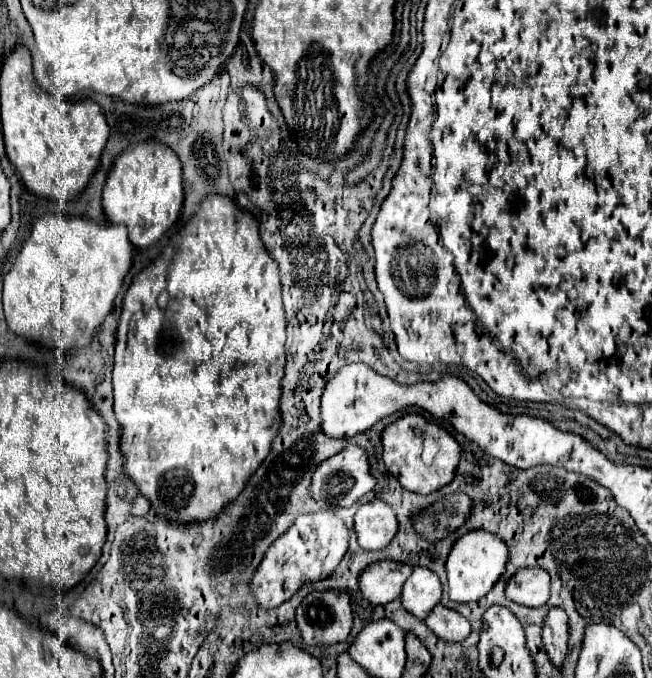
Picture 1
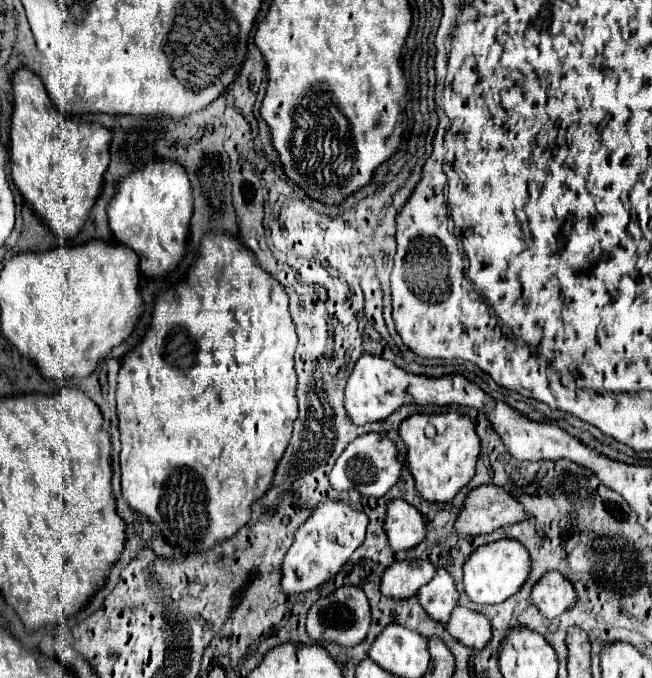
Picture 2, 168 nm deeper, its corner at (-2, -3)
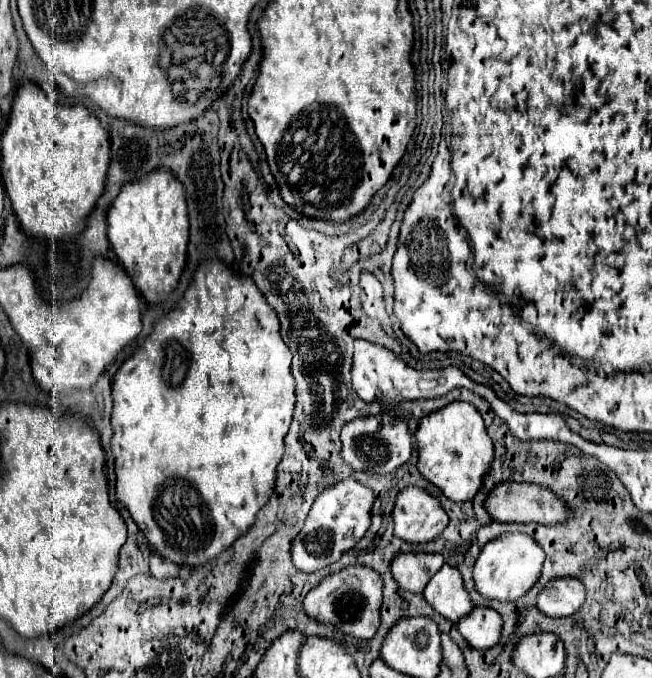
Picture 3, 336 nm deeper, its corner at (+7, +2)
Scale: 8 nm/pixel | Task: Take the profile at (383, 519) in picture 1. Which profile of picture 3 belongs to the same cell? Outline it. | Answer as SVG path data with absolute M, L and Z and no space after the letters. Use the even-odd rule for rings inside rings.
M405 487L393 505L393 535L407 543L435 539L447 527L439 501L419 487Z

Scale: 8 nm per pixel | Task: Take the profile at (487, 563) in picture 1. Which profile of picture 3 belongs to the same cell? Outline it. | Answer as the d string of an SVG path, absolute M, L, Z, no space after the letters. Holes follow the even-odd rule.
M503 533L491 539L479 553L473 565L473 581L475 589L487 597L497 601L515 601L523 597L529 587L539 579L541 567L545 561L543 549L525 533Z

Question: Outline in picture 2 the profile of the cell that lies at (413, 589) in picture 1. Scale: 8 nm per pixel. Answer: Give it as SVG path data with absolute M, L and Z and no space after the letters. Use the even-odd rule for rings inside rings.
M438 568L436 576L418 592L422 608L442 624L446 624L446 620L450 618L450 612L456 608L458 598L460 594L454 586L454 580L444 568Z

